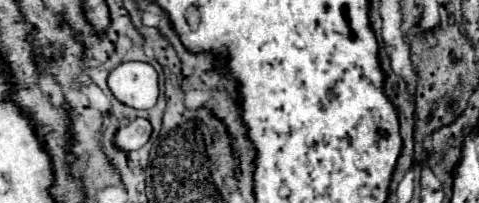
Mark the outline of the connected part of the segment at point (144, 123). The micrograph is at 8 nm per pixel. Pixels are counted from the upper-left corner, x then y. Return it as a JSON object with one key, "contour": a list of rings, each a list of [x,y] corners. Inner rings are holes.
{"contour":[[[136,118],[128,128],[118,130],[116,144],[122,150],[138,150],[142,148],[152,134],[152,124],[146,118]]]}

